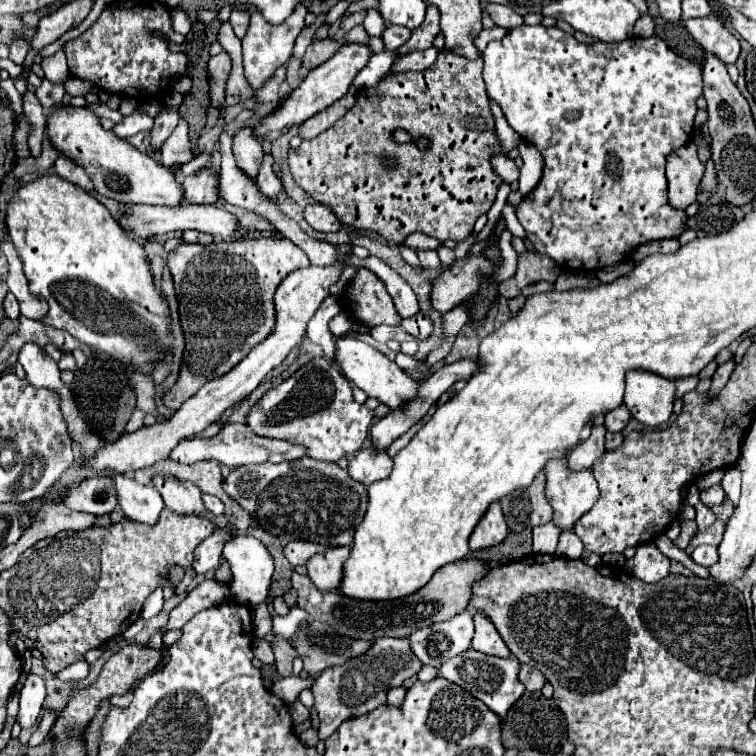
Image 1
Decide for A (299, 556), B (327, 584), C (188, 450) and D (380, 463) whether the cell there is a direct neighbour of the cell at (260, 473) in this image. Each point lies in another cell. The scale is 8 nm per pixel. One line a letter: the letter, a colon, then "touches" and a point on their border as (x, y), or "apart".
A: touches (307, 540)
B: touches (338, 546)
C: touches (269, 461)
D: touches (354, 479)

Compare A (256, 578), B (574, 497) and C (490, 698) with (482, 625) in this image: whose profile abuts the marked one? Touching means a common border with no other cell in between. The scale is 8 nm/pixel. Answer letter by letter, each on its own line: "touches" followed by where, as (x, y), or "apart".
A: apart
B: apart
C: touches (490, 654)

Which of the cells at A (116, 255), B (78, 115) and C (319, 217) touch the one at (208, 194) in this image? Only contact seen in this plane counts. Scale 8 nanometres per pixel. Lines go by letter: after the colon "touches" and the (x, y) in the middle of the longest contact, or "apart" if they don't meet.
A: apart
B: touches (183, 189)
C: apart

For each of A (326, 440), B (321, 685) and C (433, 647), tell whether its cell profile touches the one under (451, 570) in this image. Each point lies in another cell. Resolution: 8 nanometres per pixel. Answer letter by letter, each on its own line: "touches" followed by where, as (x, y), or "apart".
A: apart
B: touches (390, 637)
C: touches (436, 622)

